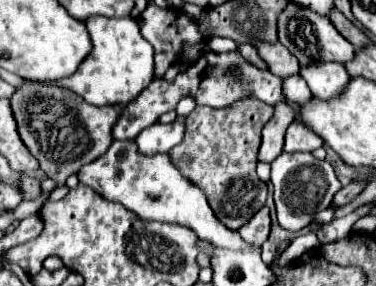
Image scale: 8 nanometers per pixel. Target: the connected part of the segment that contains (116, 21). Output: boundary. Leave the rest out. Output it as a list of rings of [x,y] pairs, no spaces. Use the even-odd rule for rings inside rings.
[[[88,17],[86,29],[92,39],[92,51],[80,63],[76,73],[70,77],[48,81],[48,85],[58,85],[72,89],[82,95],[90,105],[126,105],[130,103],[142,89],[146,89],[154,75],[154,49],[140,35],[140,27],[132,17]]]

